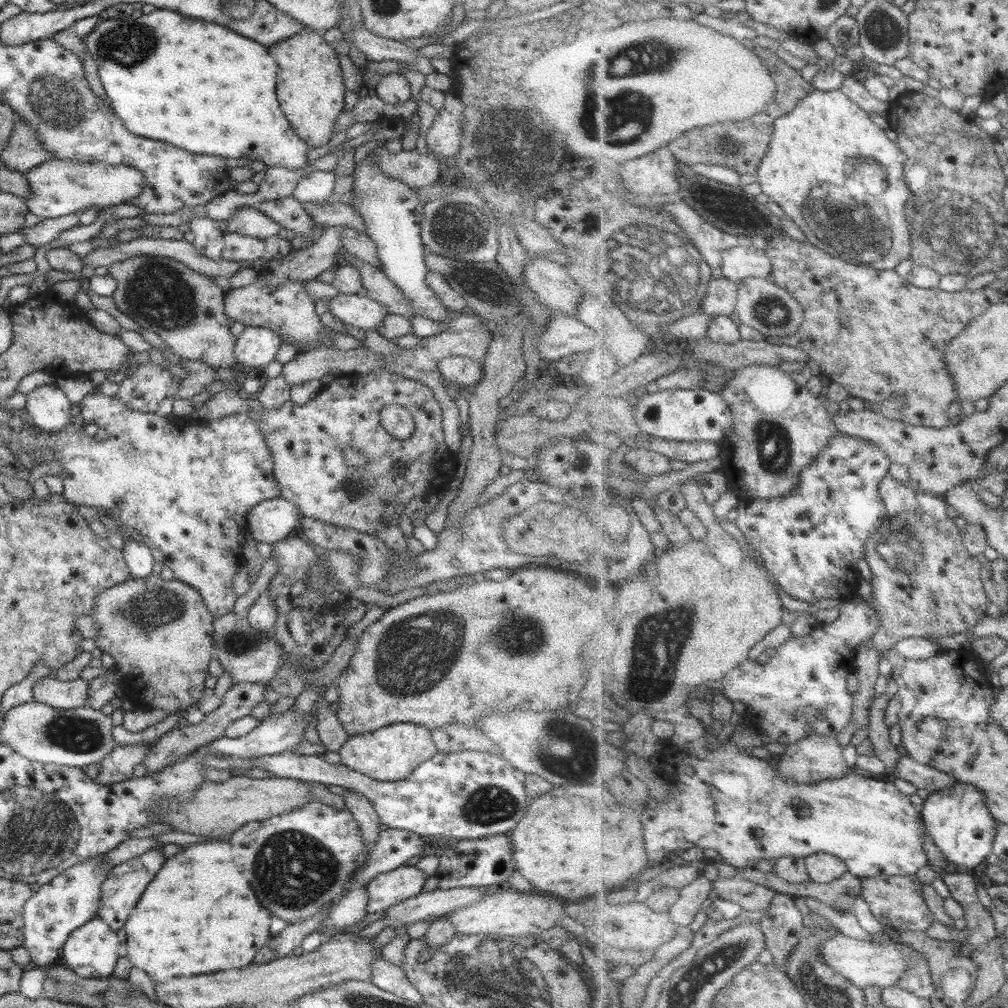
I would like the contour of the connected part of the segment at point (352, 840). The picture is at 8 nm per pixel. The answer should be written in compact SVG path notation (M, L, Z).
M312 801L302 805L300 808L288 811L284 814L272 815L271 817L262 818L260 821L247 822L241 826L235 833L231 834L230 847L232 852L232 862L236 862L238 866L242 866L242 874L248 878L248 884L252 886L252 890L256 892L258 902L272 912L274 916L282 918L288 924L297 924L307 920L312 916L320 913L324 909L324 905L332 903L335 898L341 896L346 884L352 880L352 876L356 874L356 869L360 866L358 856L364 854L364 839L361 833L360 823L353 817L353 814L348 810L338 810L337 808L322 804L320 801Z

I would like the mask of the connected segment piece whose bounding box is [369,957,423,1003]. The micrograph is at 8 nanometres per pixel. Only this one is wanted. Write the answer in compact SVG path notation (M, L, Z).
M377 958L372 965L372 976L369 982L380 990L387 991L399 998L414 1003L423 1002L418 990L408 982L402 967L394 965L385 959Z

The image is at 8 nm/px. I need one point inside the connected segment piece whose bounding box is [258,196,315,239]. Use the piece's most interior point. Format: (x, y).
(289, 213)

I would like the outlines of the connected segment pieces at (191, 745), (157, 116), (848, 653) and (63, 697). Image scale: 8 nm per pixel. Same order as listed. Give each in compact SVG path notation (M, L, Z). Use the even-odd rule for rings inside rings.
M234 683L223 695L221 705L207 713L201 722L193 725L189 724L185 727L177 725L171 731L163 734L161 738L154 743L152 750L143 762L148 766L149 774L163 769L168 765L172 765L175 759L181 755L184 756L184 754L194 752L198 747L205 746L217 738L224 737L226 729L230 724L243 716L250 715L252 709L264 701L264 690L266 690L266 684L264 683Z
M166 9L143 14L136 20L134 16L125 21L100 20L83 41L86 51L97 62L106 96L132 134L168 142L192 154L264 162L267 168L278 166L298 172L312 167L307 161L307 144L298 138L280 108L276 94L279 66L264 46L224 26L184 18Z
M843 600L838 610L838 619L826 623L819 622L807 636L791 637L777 649L778 654L765 665L755 661L746 661L738 668L731 670L723 678L722 692L732 701L741 701L750 708L749 716L754 715L754 724L773 738L773 742L791 745L805 738L821 735L840 734L855 718L855 695L848 690L848 678L857 672L857 651L859 646L872 639L882 626L882 621L873 612L868 602L856 604Z
M42 677L33 686L33 700L55 709L87 706L89 681L80 678L60 681L56 677Z

